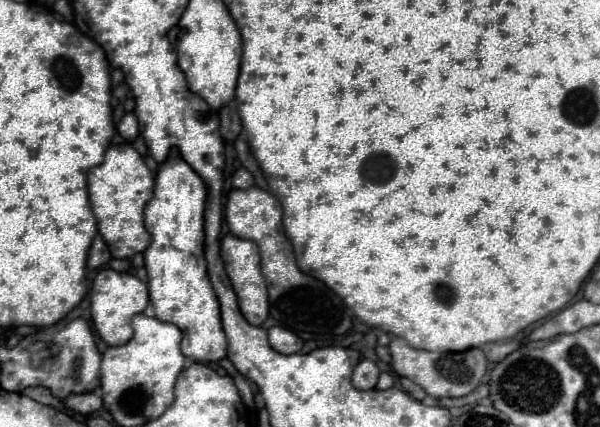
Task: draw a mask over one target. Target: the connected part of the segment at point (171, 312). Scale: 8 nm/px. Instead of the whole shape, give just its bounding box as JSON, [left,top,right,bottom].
[144,149,226,363]

